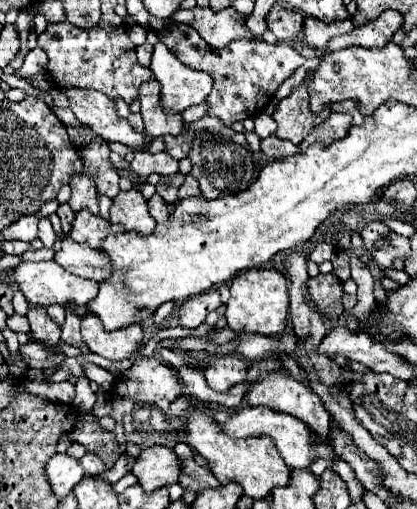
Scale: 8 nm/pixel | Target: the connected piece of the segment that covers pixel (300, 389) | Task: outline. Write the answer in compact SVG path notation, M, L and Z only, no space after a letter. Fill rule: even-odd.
M271 372L271 374L265 376L263 380L253 382L245 398L247 398L249 406L269 406L271 410L277 410L277 412L295 416L297 420L301 420L301 422L305 422L309 428L313 428L315 436L317 436L321 442L329 442L331 416L329 416L329 412L325 410L323 400L321 400L307 384L297 382L297 380L293 380L291 376L283 376L283 374L279 374L279 372Z

